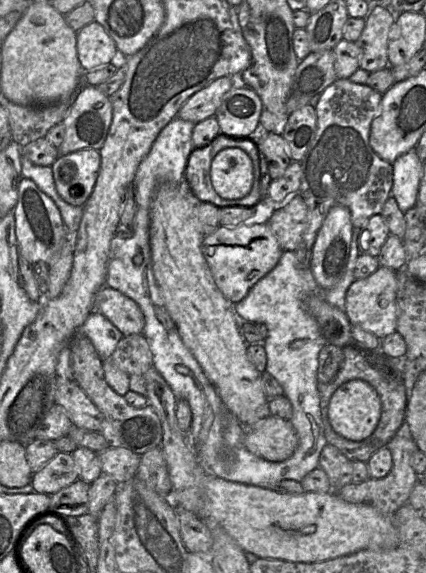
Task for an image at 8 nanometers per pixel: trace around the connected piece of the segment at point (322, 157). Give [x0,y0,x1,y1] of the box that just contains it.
[294,78,393,269]

